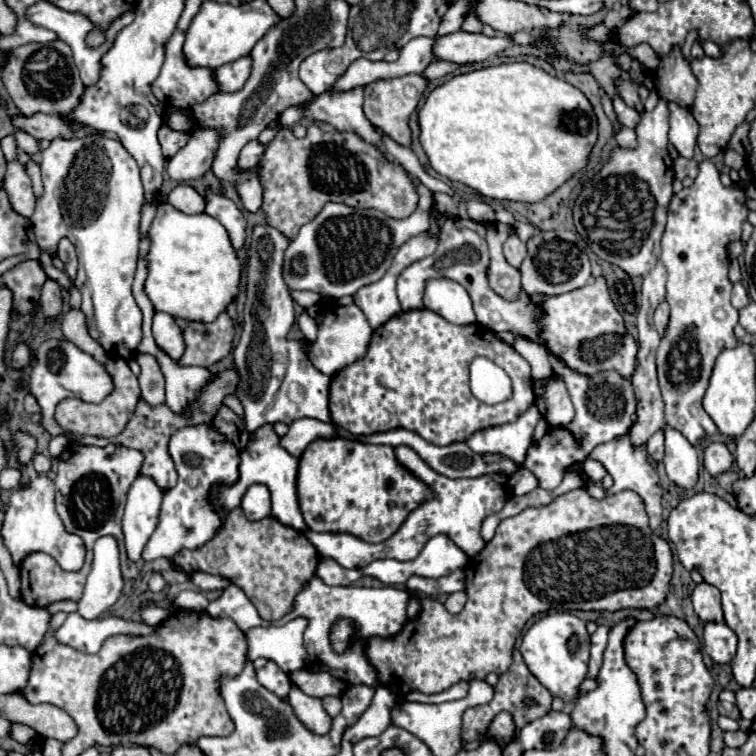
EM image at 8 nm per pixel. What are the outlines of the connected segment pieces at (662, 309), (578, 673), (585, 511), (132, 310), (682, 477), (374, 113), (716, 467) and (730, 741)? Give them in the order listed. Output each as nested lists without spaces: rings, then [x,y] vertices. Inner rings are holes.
[[[660,303],[656,313],[654,313],[654,325],[656,325],[656,331],[664,337],[664,331],[666,331],[666,325],[668,325],[668,317],[670,317],[670,307],[668,303]]]
[[[548,613],[538,619],[522,637],[520,653],[530,673],[552,693],[552,697],[570,703],[580,695],[580,683],[588,677],[590,635],[586,623],[572,613]]]
[[[576,489],[544,507],[530,507],[520,515],[502,519],[492,541],[468,561],[464,573],[468,601],[458,615],[448,613],[440,601],[422,597],[422,617],[418,615],[410,625],[404,623],[402,631],[394,637],[372,637],[366,641],[364,651],[382,687],[394,693],[440,693],[458,681],[484,679],[488,673],[502,675],[512,663],[512,647],[526,621],[550,609],[612,613],[620,609],[652,609],[668,595],[672,551],[668,541],[648,527],[644,503],[634,491],[622,491],[596,501],[586,489]]]
[[[92,135],[84,139],[54,139],[48,149],[42,151],[42,183],[44,193],[36,199],[36,211],[30,217],[36,243],[54,255],[62,237],[68,237],[78,253],[78,275],[74,287],[92,301],[92,313],[88,317],[88,333],[96,339],[110,357],[134,359],[136,347],[142,339],[142,313],[132,299],[132,279],[138,263],[140,243],[140,207],[144,205],[144,189],[140,181],[140,169],[132,155],[118,139],[104,135]]]
[[[664,425],[666,435],[666,455],[664,465],[666,473],[682,489],[692,489],[698,481],[698,453],[696,449],[684,439],[682,433],[672,429],[670,425]]]
[[[404,75],[396,79],[382,79],[376,83],[370,83],[364,87],[364,115],[366,119],[380,127],[384,133],[388,133],[394,141],[398,141],[404,147],[410,147],[410,127],[408,117],[416,109],[420,95],[426,89],[426,79],[422,75]]]
[[[712,443],[712,445],[706,447],[706,451],[704,451],[704,469],[712,477],[728,471],[732,467],[732,463],[734,463],[734,459],[732,459],[732,455],[726,449],[724,443]]]
[[[740,729],[738,731],[730,731],[730,733],[724,735],[724,743],[728,747],[742,747],[746,743],[746,739],[748,739],[748,735],[744,731],[740,731]]]

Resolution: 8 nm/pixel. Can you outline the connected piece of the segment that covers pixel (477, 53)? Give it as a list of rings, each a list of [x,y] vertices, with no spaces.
[[[456,31],[452,35],[436,37],[432,55],[438,61],[466,65],[466,63],[480,63],[480,61],[492,59],[500,51],[508,49],[510,45],[512,45],[510,37],[502,35],[502,33],[498,33],[496,37],[486,37],[482,33]]]

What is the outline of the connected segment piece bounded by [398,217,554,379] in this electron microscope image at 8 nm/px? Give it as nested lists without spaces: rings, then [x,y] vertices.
[[[452,217],[452,219],[444,219],[442,227],[440,227],[440,241],[436,251],[422,259],[416,261],[414,265],[406,267],[400,277],[398,277],[398,299],[404,311],[410,309],[420,309],[422,307],[422,295],[424,295],[424,281],[432,279],[432,277],[450,277],[450,279],[458,279],[472,303],[474,303],[474,313],[478,317],[478,323],[482,323],[484,327],[502,333],[502,331],[510,331],[516,335],[514,339],[514,347],[516,351],[528,359],[528,363],[532,365],[532,379],[542,379],[542,377],[550,377],[554,367],[552,367],[552,357],[548,353],[548,349],[540,343],[540,328],[538,326],[538,316],[535,306],[530,303],[527,293],[521,289],[519,296],[514,301],[508,299],[500,299],[500,295],[496,295],[488,283],[487,271],[489,266],[489,251],[486,247],[486,227],[482,223],[476,223],[472,219],[460,219],[460,217]]]

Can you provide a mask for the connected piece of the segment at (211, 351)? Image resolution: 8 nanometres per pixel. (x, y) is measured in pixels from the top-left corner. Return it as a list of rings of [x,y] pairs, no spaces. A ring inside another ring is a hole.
[[[226,311],[220,313],[212,323],[188,323],[188,327],[182,331],[186,349],[178,363],[210,367],[222,361],[232,349],[234,333],[234,321]]]

